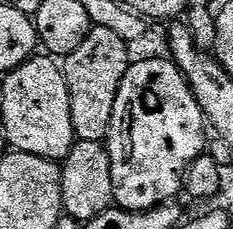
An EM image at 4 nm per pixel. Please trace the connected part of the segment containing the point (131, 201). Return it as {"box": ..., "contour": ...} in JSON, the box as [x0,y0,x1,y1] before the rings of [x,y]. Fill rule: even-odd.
{"box":[106,57,206,213],"contour":[[[148,57],[145,61],[133,60],[122,79],[118,99],[114,105],[112,126],[106,138],[106,148],[112,167],[112,196],[115,204],[132,213],[167,205],[186,185],[188,169],[205,152],[204,129],[206,118],[202,107],[192,94],[182,70],[171,59]]]}

